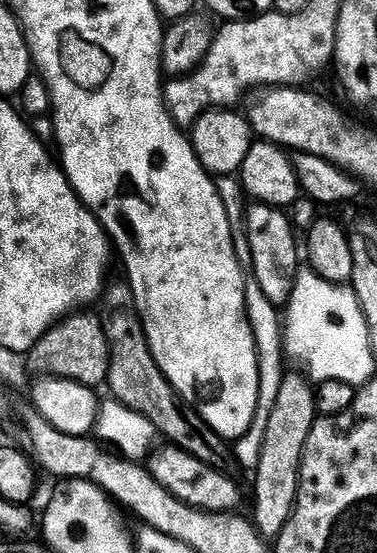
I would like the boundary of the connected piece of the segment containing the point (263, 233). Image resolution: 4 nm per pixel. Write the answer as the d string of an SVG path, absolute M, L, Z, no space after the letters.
M253 202L244 211L243 227L250 256L253 261L251 277L258 282L263 295L271 305L281 308L288 303L293 284L299 269L297 262L297 238L293 235L293 222L280 206L268 206L262 202Z

